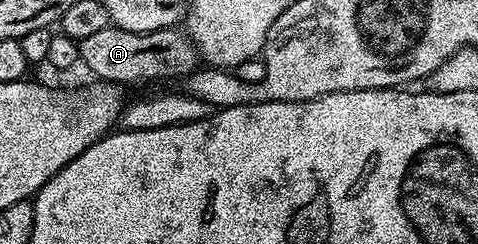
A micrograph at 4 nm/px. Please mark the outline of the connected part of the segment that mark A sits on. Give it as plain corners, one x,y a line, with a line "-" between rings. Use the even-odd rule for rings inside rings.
110,24
94,35
80,39
79,45
81,62
87,69
93,70
94,79
115,82
123,88
130,88
136,82
169,82
172,78
184,80
199,66
196,46
188,33
177,28
136,34

